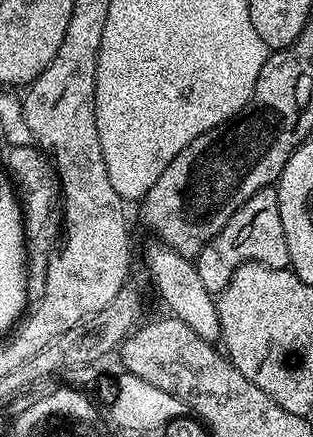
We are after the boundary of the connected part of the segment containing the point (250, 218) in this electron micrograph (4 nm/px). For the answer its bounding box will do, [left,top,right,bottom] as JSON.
[195,186,289,293]

